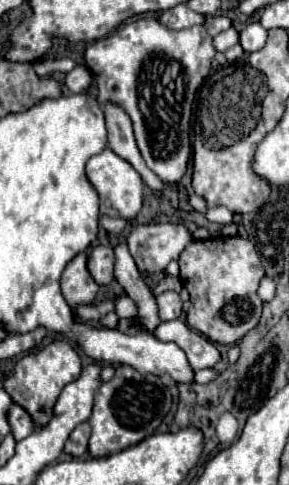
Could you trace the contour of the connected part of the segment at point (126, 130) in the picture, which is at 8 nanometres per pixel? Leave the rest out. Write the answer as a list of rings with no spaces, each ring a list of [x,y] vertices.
[[[104,102],[102,110],[106,118],[106,128],[108,128],[108,146],[118,156],[128,160],[152,190],[164,190],[162,180],[152,170],[148,170],[148,166],[140,156],[140,150],[136,146],[134,132],[132,132],[132,120],[128,118],[128,114],[124,114],[124,108],[112,106],[112,102]]]

